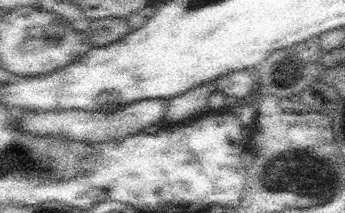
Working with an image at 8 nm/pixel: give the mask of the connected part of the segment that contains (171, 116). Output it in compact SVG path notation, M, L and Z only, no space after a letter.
M215 80L208 81L187 90L184 94L176 95L168 101L168 108L162 117L161 125L173 126L187 121L189 117L197 115L203 107L209 105L209 97L218 89Z

